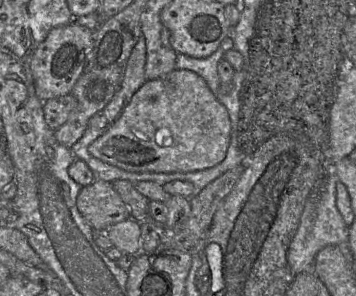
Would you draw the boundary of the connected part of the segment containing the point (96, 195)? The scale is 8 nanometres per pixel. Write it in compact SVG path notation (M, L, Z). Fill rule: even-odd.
M94 180L83 186L77 196L77 208L97 232L128 219L130 212L112 183Z

